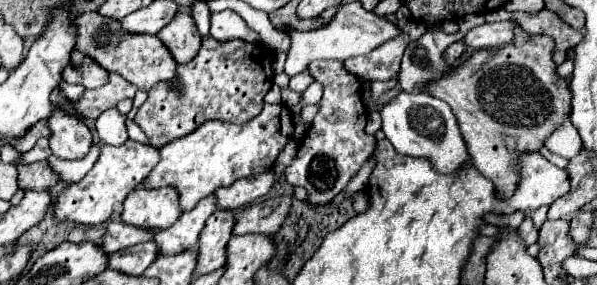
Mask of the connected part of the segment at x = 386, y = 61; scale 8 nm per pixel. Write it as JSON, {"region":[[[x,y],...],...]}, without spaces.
{"region":[[[414,21],[409,24],[402,29],[402,33],[398,37],[376,47],[368,55],[350,57],[348,61],[344,61],[344,67],[352,75],[356,75],[360,79],[368,79],[368,81],[396,79],[400,73],[400,61],[402,61],[406,43],[416,40],[416,37],[420,37],[422,33],[426,32],[424,23]]]}

